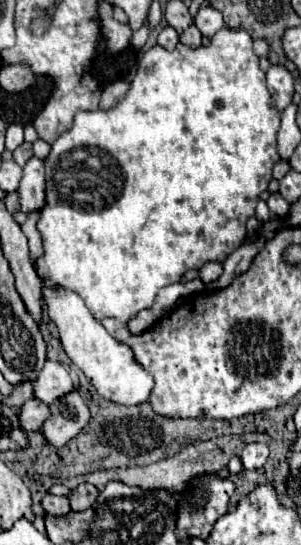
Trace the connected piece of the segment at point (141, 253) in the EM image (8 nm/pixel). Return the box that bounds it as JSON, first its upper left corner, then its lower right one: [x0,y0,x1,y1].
[37,26,281,324]

